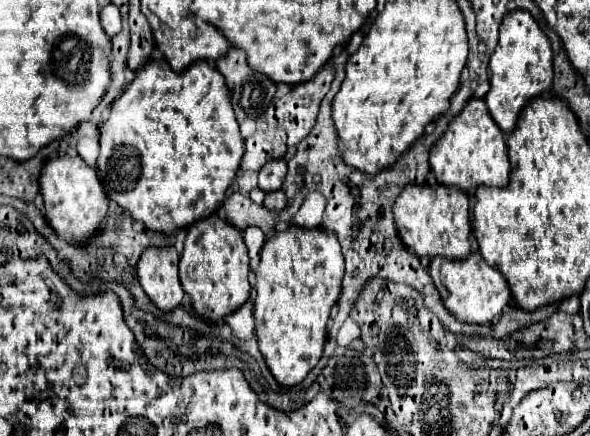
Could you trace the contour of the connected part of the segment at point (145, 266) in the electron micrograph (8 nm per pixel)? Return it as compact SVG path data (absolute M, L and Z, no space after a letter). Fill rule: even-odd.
M148 247L138 261L138 281L150 301L170 311L180 305L184 289L178 279L180 255L174 247Z

